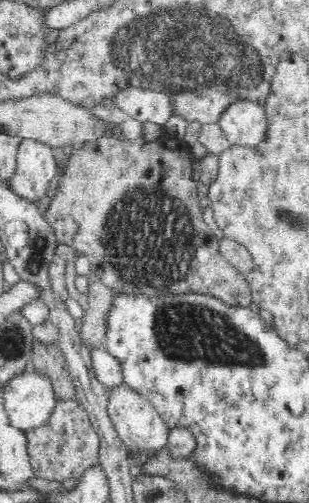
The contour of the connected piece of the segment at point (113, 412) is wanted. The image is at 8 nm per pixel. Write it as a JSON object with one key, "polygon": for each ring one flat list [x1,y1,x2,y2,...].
{"polygon":[[124,385,113,389,108,399,108,415,129,451,144,450,154,454,168,445,170,429,150,401]]}

